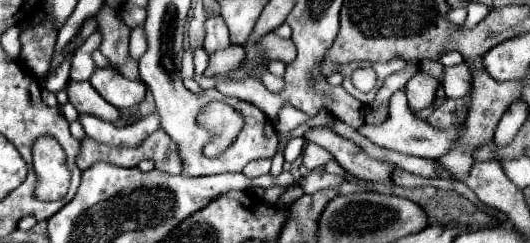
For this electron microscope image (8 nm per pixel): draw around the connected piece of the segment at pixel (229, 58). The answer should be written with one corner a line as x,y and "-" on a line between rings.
229,45
223,51
209,53
209,65
203,73
203,77
215,77
215,75
227,75
235,67
239,67
243,61
243,47

